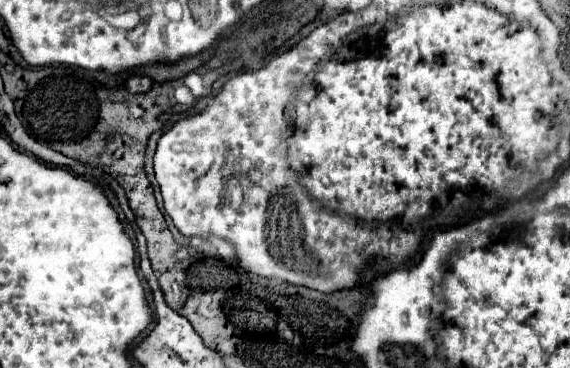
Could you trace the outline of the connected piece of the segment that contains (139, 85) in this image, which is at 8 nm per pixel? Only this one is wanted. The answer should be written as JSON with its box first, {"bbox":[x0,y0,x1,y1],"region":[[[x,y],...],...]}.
{"bbox":[125,76,153,92],"region":[[[131,76],[125,80],[129,92],[149,92],[153,88],[153,80],[149,76]]]}

